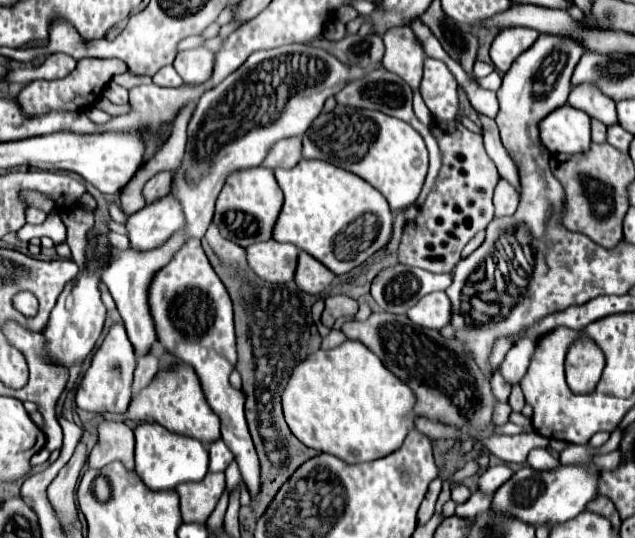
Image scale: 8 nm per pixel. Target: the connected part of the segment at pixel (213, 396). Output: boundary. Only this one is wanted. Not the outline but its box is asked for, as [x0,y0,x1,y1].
[149,239,259,497]

